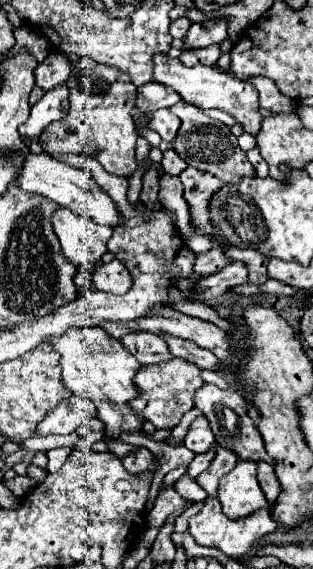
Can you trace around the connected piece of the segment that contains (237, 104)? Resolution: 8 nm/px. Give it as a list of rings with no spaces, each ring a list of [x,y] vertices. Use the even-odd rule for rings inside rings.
[[[159,53],[153,55],[153,79],[157,83],[169,85],[173,87],[187,103],[193,103],[201,109],[223,109],[227,113],[231,113],[247,133],[257,135],[259,127],[261,127],[261,115],[259,115],[259,97],[253,85],[237,79],[237,77],[227,77],[219,71],[215,71],[213,67],[205,67],[205,65],[195,65],[195,67],[187,67],[183,63],[179,63],[179,59],[171,59],[167,57],[167,53]]]

